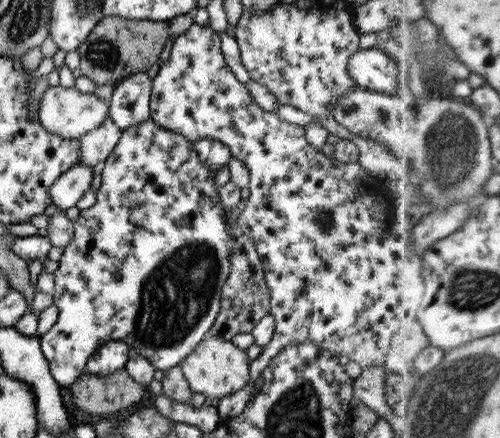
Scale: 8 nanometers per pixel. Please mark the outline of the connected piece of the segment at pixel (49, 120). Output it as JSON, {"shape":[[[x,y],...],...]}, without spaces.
{"shape":[[[49,87],[39,102],[39,121],[42,126],[56,136],[78,139],[91,130],[98,128],[109,116],[109,104],[94,93],[82,93],[78,89]]]}

